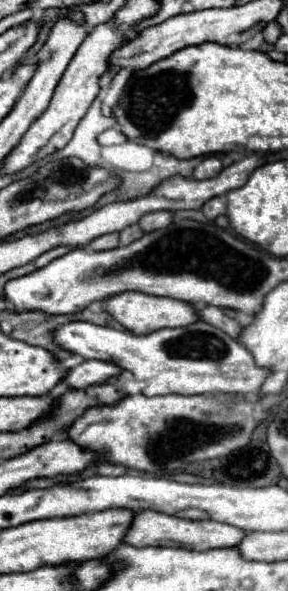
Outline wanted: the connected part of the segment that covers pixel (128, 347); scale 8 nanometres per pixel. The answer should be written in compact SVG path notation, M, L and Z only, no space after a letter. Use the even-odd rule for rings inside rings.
M70 321L60 325L54 331L54 343L70 353L78 353L84 359L100 359L100 361L112 361L122 369L132 371L136 381L144 383L144 395L214 395L214 393L234 393L234 395L256 395L260 391L260 385L264 383L268 371L256 367L252 355L230 335L226 335L222 329L212 327L204 321L196 321L188 327L178 329L160 329L150 335L132 335L126 331L118 331L112 327L100 327L86 321Z

